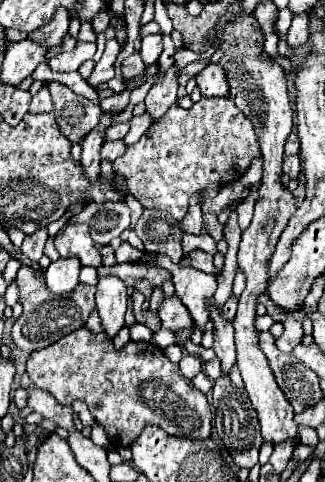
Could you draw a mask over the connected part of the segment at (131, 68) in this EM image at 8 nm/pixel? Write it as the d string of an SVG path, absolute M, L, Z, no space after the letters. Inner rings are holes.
M134 52L134 54L130 54L130 56L122 62L122 76L124 76L124 80L134 78L134 76L142 74L142 72L144 72L144 68L146 68L146 64L142 62L140 54L138 54L138 52Z

